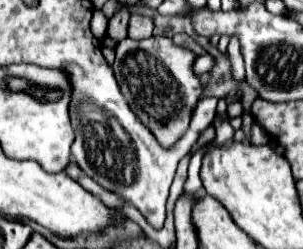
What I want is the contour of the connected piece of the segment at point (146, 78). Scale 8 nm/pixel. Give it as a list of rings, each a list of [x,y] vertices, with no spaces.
[[[151,36],[147,40],[125,38],[117,44],[117,58],[113,64],[115,78],[125,94],[131,110],[157,136],[161,146],[173,146],[189,128],[191,112],[201,96],[201,82],[191,70],[195,54],[175,46],[169,36]]]

